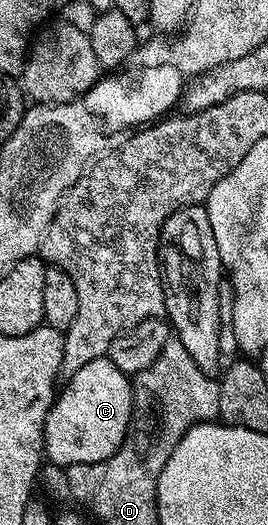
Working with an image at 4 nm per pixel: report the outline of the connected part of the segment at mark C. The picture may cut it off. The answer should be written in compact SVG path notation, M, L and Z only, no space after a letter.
M99 356L94 362L86 362L78 371L67 377L68 385L59 389L58 395L44 419L43 455L53 465L97 464L109 460L128 439L132 427L132 389L133 381L129 373L118 370L108 356Z

